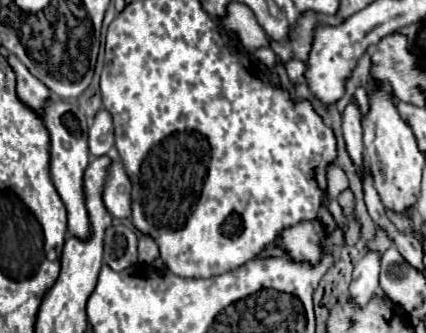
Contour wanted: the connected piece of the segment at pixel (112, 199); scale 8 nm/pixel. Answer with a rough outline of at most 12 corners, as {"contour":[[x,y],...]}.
{"contour":[[114,161],[104,185],[112,217],[130,217],[130,179]]}

